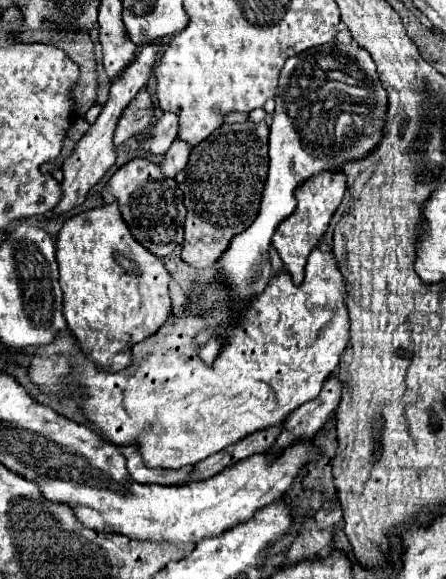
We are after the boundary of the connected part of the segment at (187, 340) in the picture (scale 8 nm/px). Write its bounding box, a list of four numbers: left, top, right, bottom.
[20,247,350,469]

